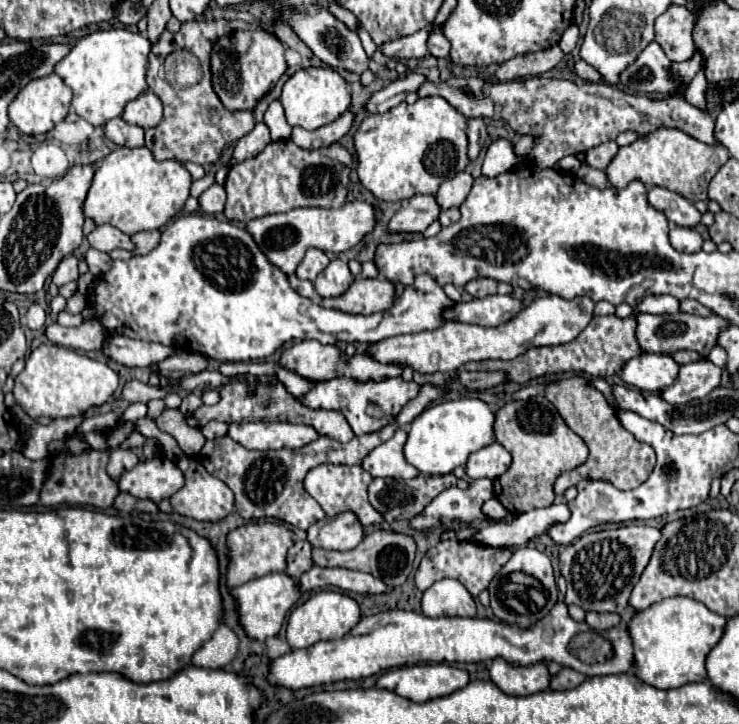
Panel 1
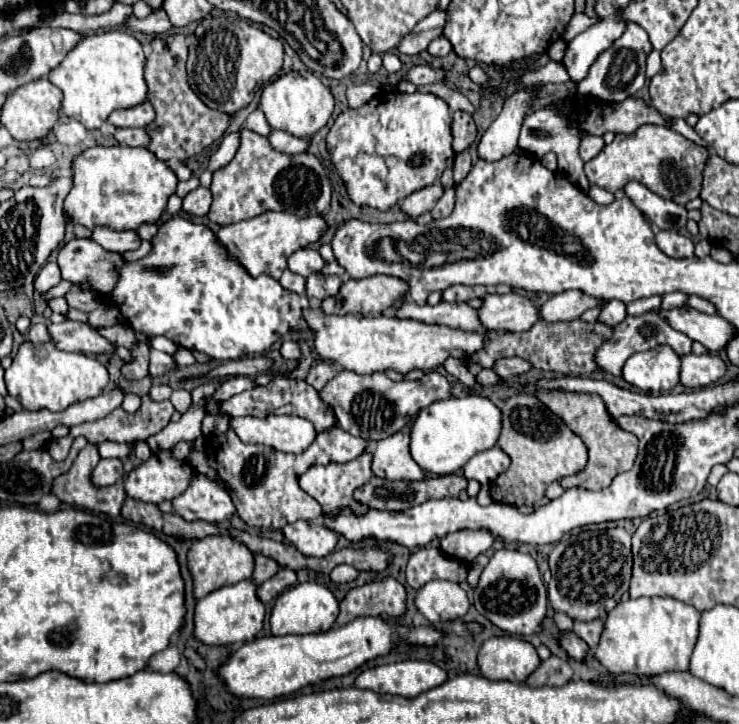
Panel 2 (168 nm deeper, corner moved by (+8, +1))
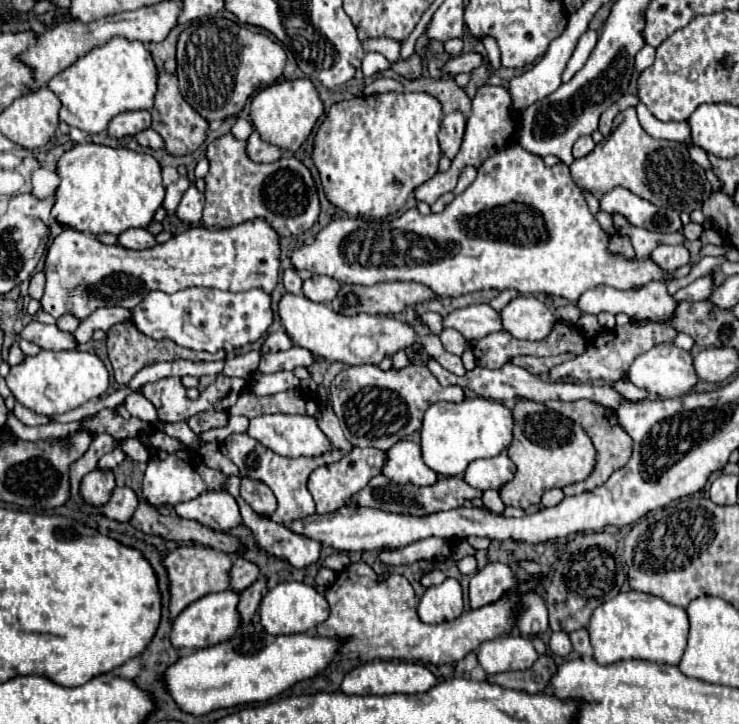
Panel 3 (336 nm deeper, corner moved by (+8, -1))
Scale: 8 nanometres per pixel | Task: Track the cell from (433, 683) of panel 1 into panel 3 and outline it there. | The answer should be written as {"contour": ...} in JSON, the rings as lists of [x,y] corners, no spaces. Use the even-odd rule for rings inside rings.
{"contour":[[[366,662],[350,670],[342,682],[344,694],[418,694],[436,686],[436,676],[420,662]]]}

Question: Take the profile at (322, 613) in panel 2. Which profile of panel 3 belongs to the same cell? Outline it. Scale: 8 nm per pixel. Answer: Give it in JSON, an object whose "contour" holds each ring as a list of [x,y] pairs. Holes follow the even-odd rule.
{"contour":[[[284,582],[268,590],[260,602],[260,622],[268,634],[302,634],[312,632],[318,624],[328,618],[326,598],[312,586],[302,582]]]}

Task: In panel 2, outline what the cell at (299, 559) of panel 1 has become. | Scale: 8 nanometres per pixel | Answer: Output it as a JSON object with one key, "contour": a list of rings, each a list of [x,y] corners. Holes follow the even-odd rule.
{"contour":[[[256,554],[254,556],[254,572],[252,572],[252,582],[254,584],[262,584],[264,580],[272,578],[276,572],[280,570],[280,566],[274,562],[274,560],[268,560],[266,556],[260,556]]]}

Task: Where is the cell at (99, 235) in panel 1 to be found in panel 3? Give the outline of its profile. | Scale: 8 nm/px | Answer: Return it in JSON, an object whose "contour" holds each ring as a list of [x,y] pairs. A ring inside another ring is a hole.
{"contour":[[[132,228],[118,234],[118,246],[124,246],[128,250],[144,250],[156,246],[156,240],[146,228]]]}

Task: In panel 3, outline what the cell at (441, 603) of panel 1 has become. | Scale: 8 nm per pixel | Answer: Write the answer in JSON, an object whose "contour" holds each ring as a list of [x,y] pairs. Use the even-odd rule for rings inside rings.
{"contour":[[[446,578],[440,586],[430,586],[420,598],[418,616],[422,622],[440,624],[454,620],[464,612],[464,598],[458,580]]]}

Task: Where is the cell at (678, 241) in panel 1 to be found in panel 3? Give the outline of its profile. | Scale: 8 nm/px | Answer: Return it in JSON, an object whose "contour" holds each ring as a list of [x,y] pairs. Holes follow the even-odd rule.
{"contour":[[[662,244],[658,246],[654,252],[652,252],[652,260],[664,268],[664,270],[676,270],[680,266],[686,266],[690,262],[690,252],[684,244],[678,244],[678,246],[668,246],[668,244]]]}

